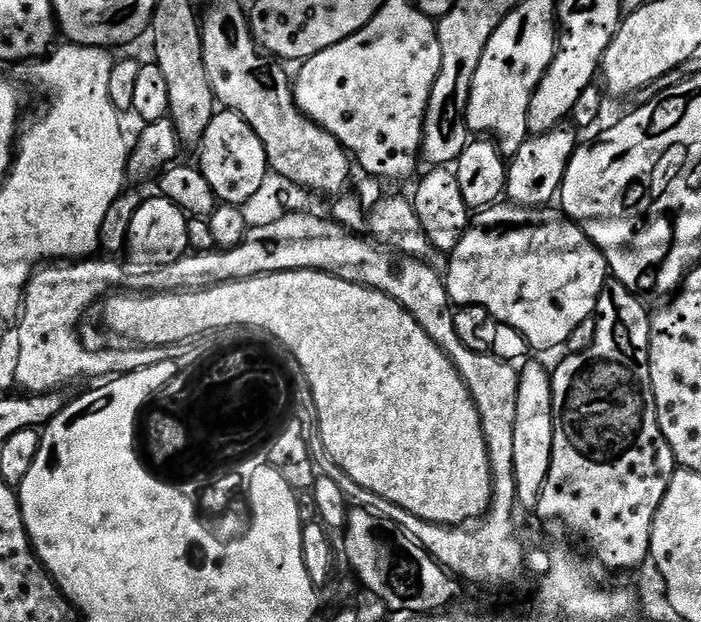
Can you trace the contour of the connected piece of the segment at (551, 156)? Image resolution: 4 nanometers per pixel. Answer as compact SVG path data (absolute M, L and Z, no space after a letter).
M561 126L541 136L529 135L528 140L522 142L522 150L518 150L518 154L507 161L506 196L511 203L518 204L521 208L542 208L551 205L551 200L555 201L559 197L568 164L578 147L575 134L577 135L571 127Z

